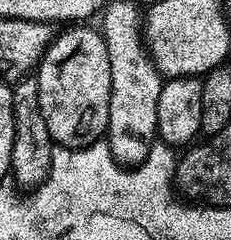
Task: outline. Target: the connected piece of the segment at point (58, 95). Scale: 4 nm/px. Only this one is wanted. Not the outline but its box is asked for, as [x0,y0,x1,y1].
[35,23,111,149]

